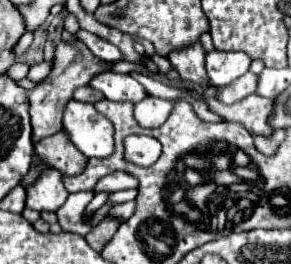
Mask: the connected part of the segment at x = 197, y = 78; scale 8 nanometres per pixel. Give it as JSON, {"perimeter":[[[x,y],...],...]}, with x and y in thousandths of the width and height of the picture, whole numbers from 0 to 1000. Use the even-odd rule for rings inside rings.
{"perimeter":[[[667,170],[653,186],[598,193],[598,201],[577,208],[577,223],[612,261],[612,277],[619,277],[619,292],[632,307],[653,307],[667,322],[687,322],[701,337],[729,330],[715,314],[715,292],[708,292],[708,254],[701,254],[708,193],[694,186],[694,170]]]}

